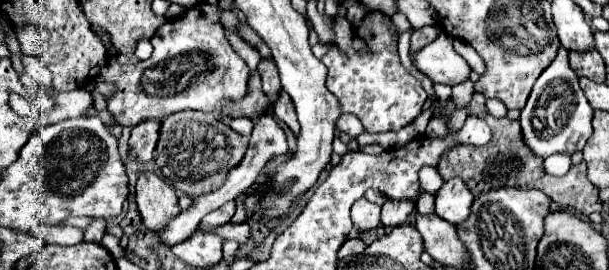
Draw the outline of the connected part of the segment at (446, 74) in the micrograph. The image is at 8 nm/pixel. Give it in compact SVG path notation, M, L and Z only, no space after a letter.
M440 33L430 45L416 53L410 53L410 61L416 69L428 75L434 83L458 85L468 79L468 63L452 49L452 37Z

